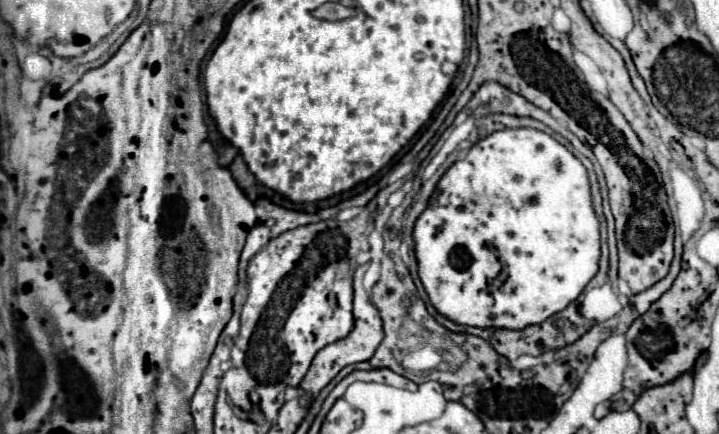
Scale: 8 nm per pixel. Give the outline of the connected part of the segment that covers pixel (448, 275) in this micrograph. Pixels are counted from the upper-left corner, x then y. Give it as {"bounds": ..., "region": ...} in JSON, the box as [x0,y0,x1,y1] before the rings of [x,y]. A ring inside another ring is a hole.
{"bounds":[415,128,599,330],"region":[[[533,128],[499,130],[479,140],[437,184],[437,204],[415,222],[419,278],[439,314],[467,326],[523,330],[571,304],[599,270],[599,220],[591,206],[585,166],[555,138]]]}

